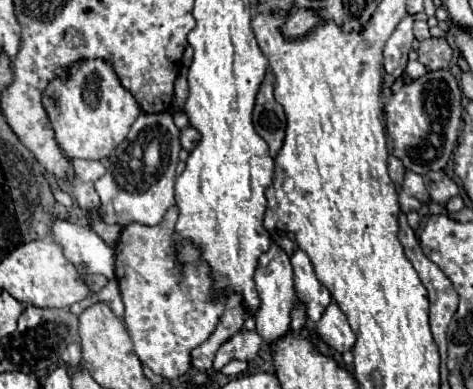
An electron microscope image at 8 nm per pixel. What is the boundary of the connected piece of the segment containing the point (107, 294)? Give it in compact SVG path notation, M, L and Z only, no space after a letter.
M116 280L109 281L104 288L95 294L88 296L81 302L77 302L77 304L73 304L73 306L69 308L69 312L79 316L85 308L88 308L97 302L105 302L117 316L123 316L123 302Z

